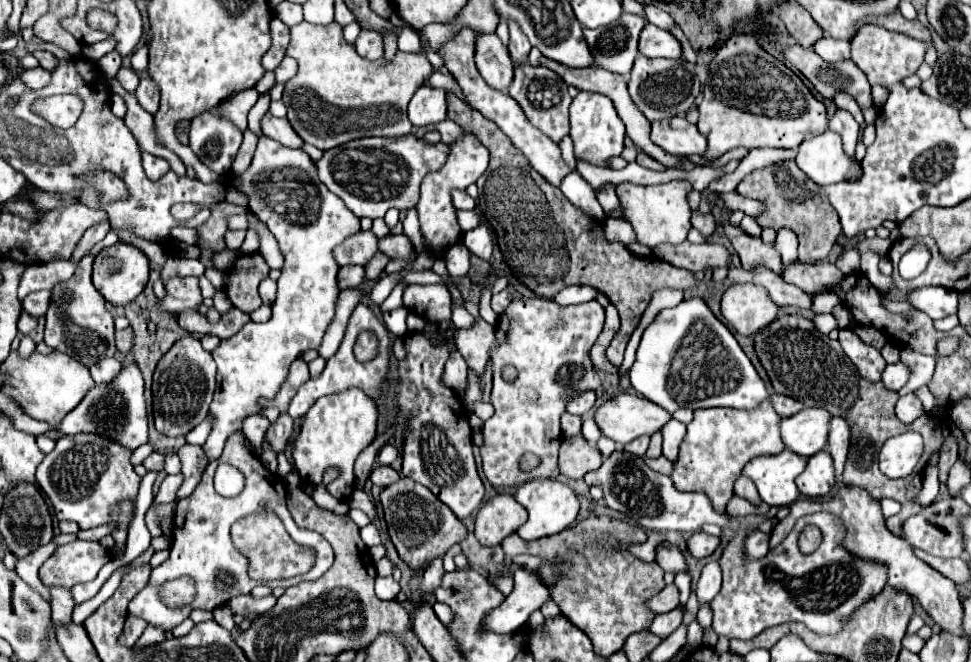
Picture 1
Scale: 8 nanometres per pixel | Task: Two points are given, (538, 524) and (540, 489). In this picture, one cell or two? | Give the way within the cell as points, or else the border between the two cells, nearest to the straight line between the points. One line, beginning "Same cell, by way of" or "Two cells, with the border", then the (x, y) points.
Same cell, by way of (548, 505)

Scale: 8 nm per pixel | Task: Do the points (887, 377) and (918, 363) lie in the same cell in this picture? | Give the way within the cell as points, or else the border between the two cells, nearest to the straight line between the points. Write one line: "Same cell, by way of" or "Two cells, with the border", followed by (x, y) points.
Two cells, with the border (900, 362), (906, 364), (911, 370), (910, 379), (902, 389)

